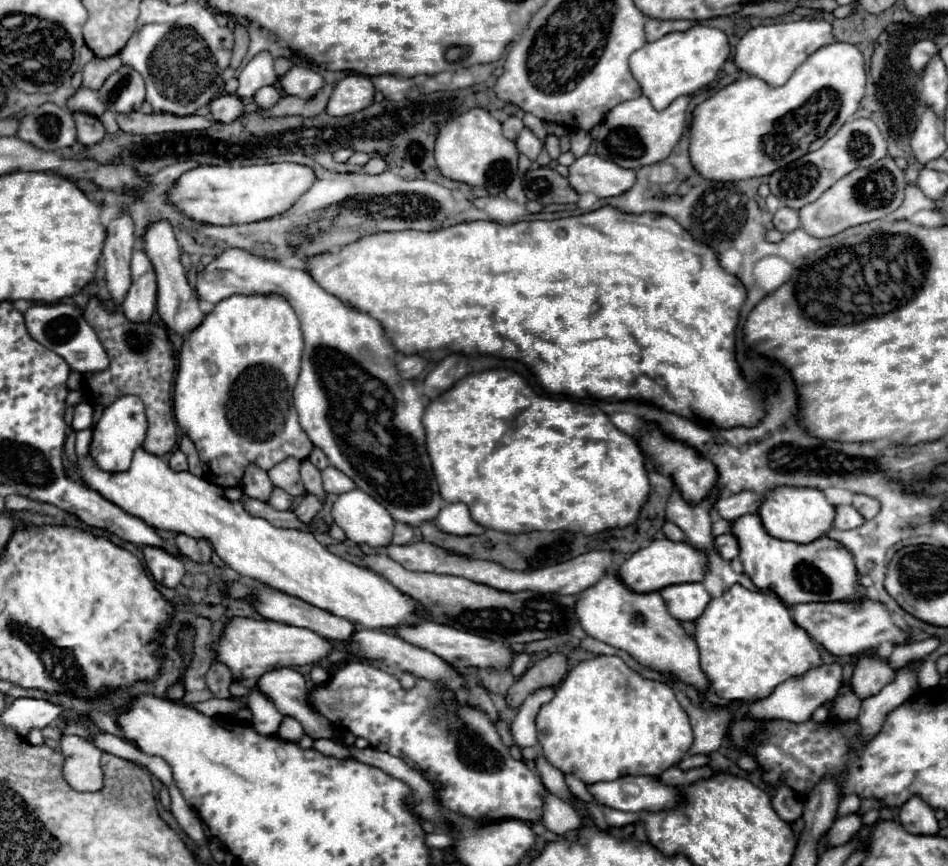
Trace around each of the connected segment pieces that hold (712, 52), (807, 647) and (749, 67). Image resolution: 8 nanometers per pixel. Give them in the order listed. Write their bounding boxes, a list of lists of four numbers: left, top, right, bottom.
[[629,26,729,110],[695,584,823,700],[733,20,833,86]]

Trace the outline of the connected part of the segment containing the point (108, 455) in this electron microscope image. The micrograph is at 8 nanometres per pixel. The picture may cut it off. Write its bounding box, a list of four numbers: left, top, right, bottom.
[91,394,147,472]

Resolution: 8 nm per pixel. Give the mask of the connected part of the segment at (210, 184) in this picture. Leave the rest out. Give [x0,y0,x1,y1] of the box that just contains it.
[167,164,315,226]

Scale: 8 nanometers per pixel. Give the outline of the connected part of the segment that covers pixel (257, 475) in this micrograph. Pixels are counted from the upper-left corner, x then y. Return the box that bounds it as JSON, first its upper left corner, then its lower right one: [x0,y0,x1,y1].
[243,466,273,502]

